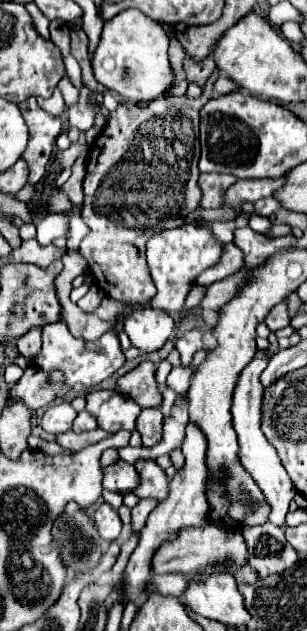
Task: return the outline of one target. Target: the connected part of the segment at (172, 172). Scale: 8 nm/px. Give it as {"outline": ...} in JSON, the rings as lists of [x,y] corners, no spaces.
{"outline":[[[203,93],[199,99],[189,99],[185,95],[155,99],[147,109],[119,105],[91,147],[87,175],[83,181],[85,203],[81,209],[81,217],[91,231],[81,241],[79,253],[87,259],[95,285],[115,301],[127,305],[147,305],[147,301],[155,297],[155,283],[145,261],[145,243],[163,229],[181,227],[185,215],[199,207],[199,109],[207,103],[207,99],[209,95]]]}

